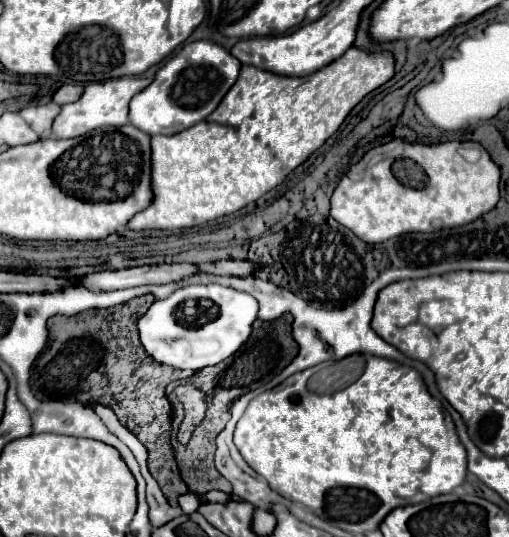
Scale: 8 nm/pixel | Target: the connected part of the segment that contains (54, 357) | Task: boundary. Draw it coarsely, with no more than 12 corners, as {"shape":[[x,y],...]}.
{"shape":[[144,295],[48,321],[40,401],[108,405],[148,449],[168,503],[188,487],[160,365],[136,323]]}

